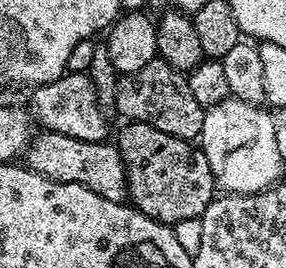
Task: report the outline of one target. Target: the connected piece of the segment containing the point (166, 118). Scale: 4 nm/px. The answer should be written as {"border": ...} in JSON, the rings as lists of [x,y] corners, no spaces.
{"border":[[[162,60],[151,61],[118,79],[115,109],[120,115],[124,114],[124,119],[144,122],[153,128],[161,128],[161,132],[169,132],[169,136],[188,140],[198,139],[205,113],[205,107],[197,104],[193,92],[189,92],[187,74]]]}

